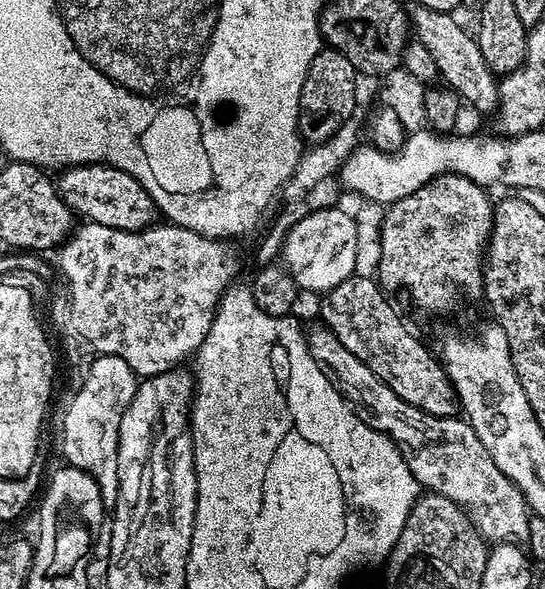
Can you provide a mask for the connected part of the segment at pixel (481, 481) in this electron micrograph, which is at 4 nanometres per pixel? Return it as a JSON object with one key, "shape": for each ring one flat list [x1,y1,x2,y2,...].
{"shape":[[318,326,312,332,306,333,307,345,313,354,313,358,318,364,322,364,327,375,335,381,339,393,354,405,355,413,363,419,373,430,385,433,390,440,399,445,399,453,405,458,409,470,414,474,424,489,432,493,449,498,453,503,462,507,467,513,475,531,487,542,523,542,529,534,529,509,527,500,521,494,521,490,501,470,497,470,497,462,489,458,489,450,481,446,481,438,473,430,473,426,468,424,466,419,458,415,434,416,428,412,423,412,417,406,405,402,405,398,399,398,357,354,349,354,345,346,341,346,339,339,333,335,331,329,326,326]]}

